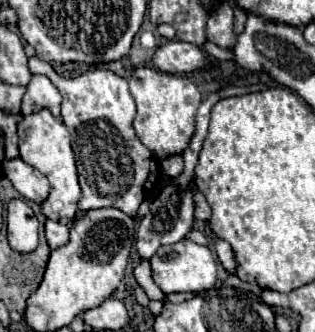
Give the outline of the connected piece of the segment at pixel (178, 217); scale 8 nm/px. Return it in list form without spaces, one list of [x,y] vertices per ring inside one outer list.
[[[258,81],[250,87],[238,87],[228,86],[223,90],[214,92],[214,95],[210,95],[206,101],[200,103],[198,107],[198,113],[196,113],[196,133],[190,141],[190,147],[186,147],[186,151],[182,153],[182,159],[186,163],[186,169],[180,177],[174,179],[172,185],[164,187],[160,191],[160,195],[152,201],[152,207],[150,211],[140,219],[140,225],[138,225],[138,231],[136,231],[136,255],[140,259],[150,259],[154,255],[154,251],[158,251],[158,247],[162,245],[170,245],[170,243],[176,243],[180,239],[184,239],[188,235],[188,231],[192,229],[192,223],[194,223],[194,201],[192,201],[192,193],[190,193],[190,181],[194,181],[194,167],[198,163],[198,153],[202,149],[202,143],[204,143],[204,137],[208,133],[208,121],[210,121],[210,107],[218,101],[226,97],[240,96],[246,94],[246,91],[264,91],[268,85],[264,81]]]

